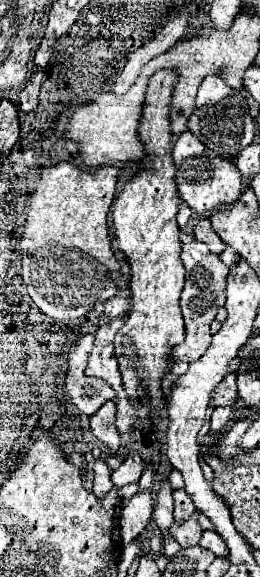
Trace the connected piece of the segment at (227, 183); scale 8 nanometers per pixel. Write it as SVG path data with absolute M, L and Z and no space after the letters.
M185 130L175 142L173 160L177 168L177 176L175 176L177 192L181 200L185 200L193 212L203 216L203 214L213 212L221 204L233 204L235 200L239 200L243 192L243 180L235 164L221 156L211 154L189 130Z

